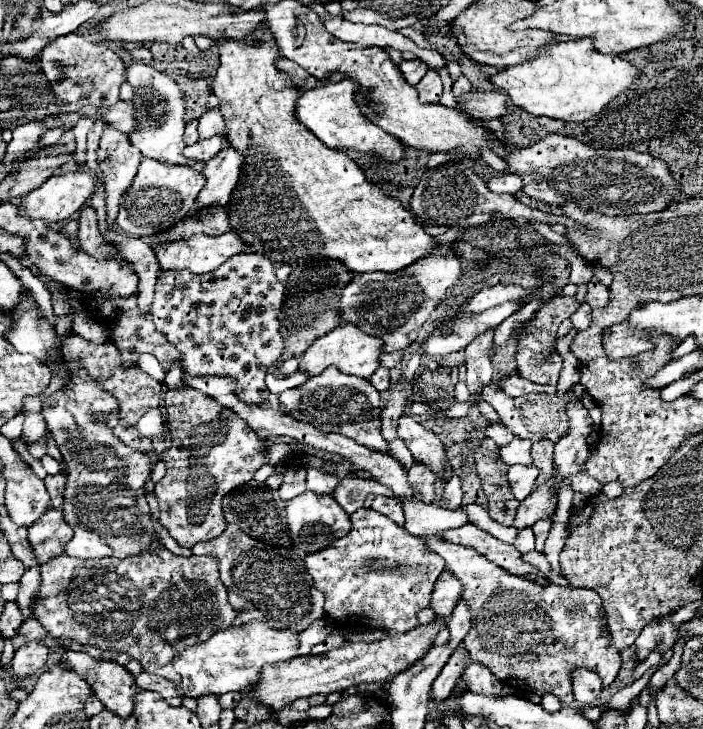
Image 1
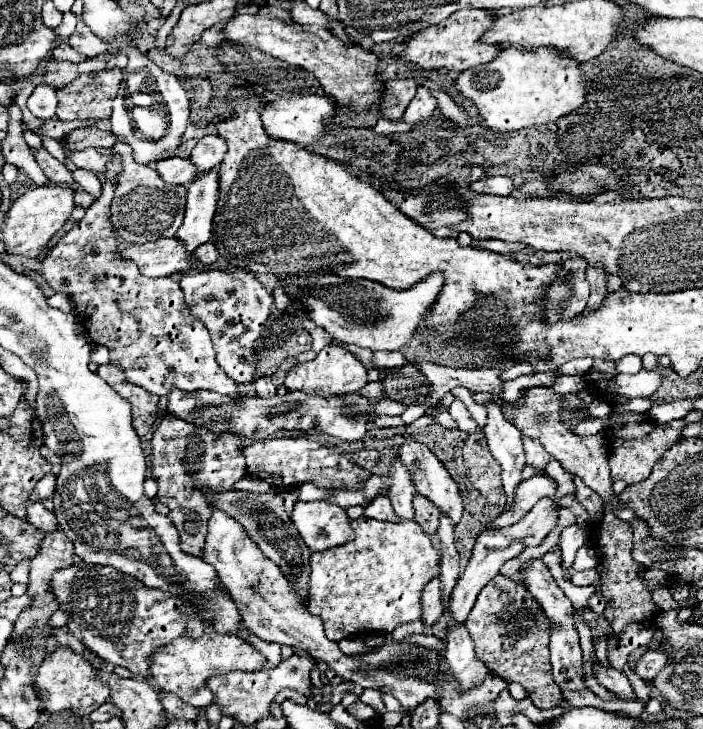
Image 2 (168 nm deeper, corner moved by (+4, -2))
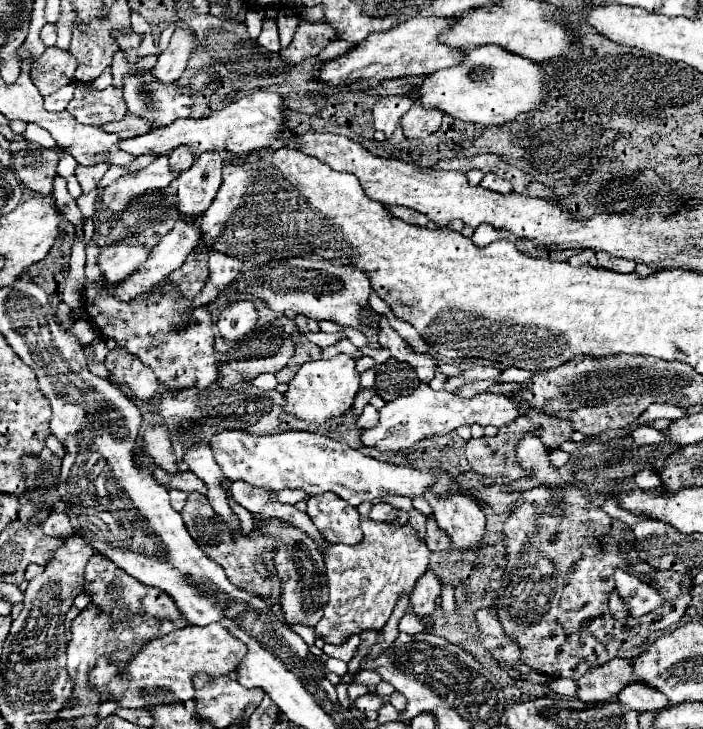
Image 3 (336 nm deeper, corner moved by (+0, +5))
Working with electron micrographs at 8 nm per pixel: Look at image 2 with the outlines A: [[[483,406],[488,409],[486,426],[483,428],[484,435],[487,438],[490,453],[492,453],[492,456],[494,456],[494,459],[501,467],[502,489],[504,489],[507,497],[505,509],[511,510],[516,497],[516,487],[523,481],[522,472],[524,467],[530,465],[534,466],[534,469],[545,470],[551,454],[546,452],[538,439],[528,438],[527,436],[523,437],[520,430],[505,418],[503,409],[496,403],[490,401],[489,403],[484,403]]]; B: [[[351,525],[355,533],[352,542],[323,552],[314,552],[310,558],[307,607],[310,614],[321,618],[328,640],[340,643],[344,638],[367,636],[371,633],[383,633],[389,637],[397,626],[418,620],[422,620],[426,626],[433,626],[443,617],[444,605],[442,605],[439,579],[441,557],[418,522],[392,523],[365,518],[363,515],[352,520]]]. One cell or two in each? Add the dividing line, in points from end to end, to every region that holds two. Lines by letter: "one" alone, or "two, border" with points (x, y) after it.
A: two, border (523, 437), (522, 447), (527, 464)
B: two, border (438, 577), (435, 576), (421, 592), (421, 619)

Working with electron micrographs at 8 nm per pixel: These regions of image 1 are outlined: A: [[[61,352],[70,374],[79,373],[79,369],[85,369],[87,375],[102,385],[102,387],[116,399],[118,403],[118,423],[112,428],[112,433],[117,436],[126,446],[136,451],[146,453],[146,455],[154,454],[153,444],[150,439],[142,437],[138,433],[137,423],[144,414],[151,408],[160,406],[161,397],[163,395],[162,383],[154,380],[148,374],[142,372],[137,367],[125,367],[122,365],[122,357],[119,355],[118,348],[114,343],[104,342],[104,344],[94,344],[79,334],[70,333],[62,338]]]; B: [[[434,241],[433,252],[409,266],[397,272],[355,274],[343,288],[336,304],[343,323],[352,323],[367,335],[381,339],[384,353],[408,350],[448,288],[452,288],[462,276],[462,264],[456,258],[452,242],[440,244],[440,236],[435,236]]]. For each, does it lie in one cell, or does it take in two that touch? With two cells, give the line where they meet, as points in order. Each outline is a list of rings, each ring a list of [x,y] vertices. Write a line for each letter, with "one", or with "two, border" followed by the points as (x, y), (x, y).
A: one
B: one

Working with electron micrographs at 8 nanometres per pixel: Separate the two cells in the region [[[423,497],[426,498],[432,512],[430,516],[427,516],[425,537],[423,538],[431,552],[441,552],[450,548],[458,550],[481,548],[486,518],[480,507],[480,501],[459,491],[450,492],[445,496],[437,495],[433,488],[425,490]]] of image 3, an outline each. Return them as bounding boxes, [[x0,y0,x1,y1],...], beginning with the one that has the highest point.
[[423,488,486,548],[423,514,452,552]]

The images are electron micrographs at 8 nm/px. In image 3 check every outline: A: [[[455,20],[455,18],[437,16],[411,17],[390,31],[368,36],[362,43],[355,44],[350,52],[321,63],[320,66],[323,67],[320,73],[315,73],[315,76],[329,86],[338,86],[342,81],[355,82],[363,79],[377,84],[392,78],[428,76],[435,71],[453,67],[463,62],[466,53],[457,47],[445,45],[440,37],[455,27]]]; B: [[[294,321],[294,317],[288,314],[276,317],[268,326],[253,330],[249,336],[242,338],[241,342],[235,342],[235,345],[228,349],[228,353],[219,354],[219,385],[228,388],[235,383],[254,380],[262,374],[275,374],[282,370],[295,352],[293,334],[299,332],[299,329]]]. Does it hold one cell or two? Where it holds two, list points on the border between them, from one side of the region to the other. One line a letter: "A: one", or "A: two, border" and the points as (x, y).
A: one
B: one

